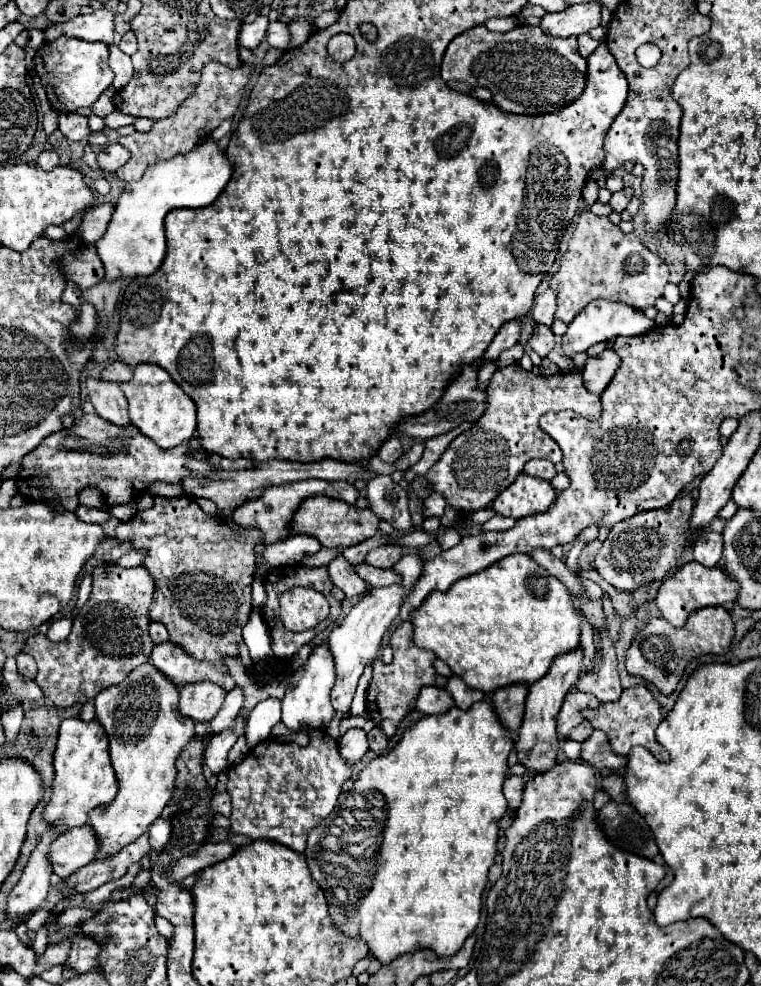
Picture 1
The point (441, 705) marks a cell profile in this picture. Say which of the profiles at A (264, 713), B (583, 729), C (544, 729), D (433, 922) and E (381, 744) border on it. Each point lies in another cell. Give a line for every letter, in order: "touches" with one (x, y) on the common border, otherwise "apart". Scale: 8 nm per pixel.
A: apart
B: apart
C: apart
D: touches (441, 713)
E: apart

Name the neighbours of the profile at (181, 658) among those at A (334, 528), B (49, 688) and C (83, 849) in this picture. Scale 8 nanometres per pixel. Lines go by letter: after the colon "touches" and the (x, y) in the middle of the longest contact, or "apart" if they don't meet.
A: apart
B: touches (151, 653)
C: apart

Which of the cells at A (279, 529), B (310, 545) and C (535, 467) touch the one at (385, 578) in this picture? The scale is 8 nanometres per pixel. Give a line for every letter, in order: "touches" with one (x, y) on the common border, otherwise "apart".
A: apart
B: apart
C: apart

